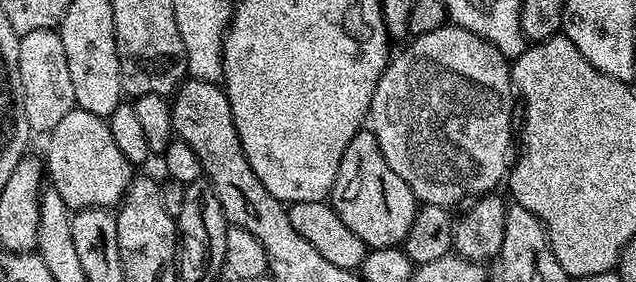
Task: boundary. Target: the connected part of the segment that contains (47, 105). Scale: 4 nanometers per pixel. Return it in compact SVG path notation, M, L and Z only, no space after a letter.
M55 29L21 33L18 42L18 83L31 133L49 134L60 118L75 108L72 77L68 75L68 58L64 58L64 42Z

